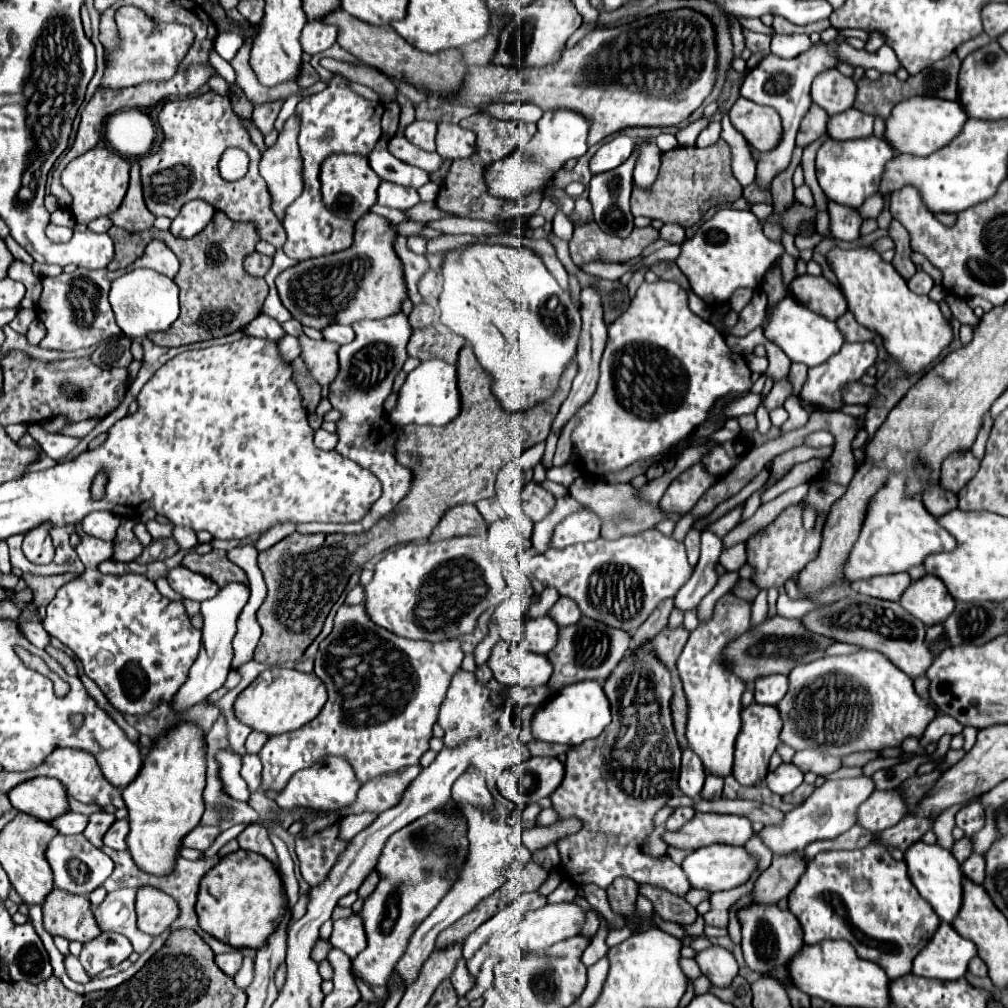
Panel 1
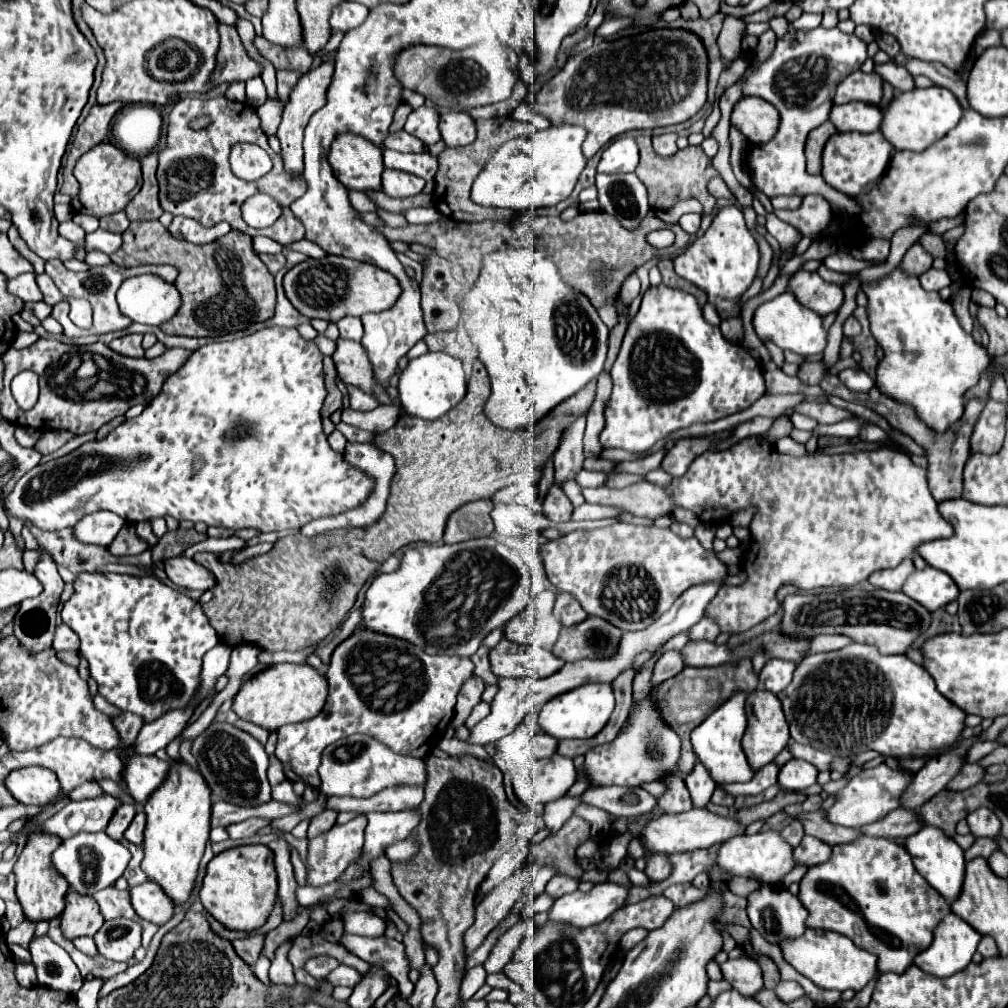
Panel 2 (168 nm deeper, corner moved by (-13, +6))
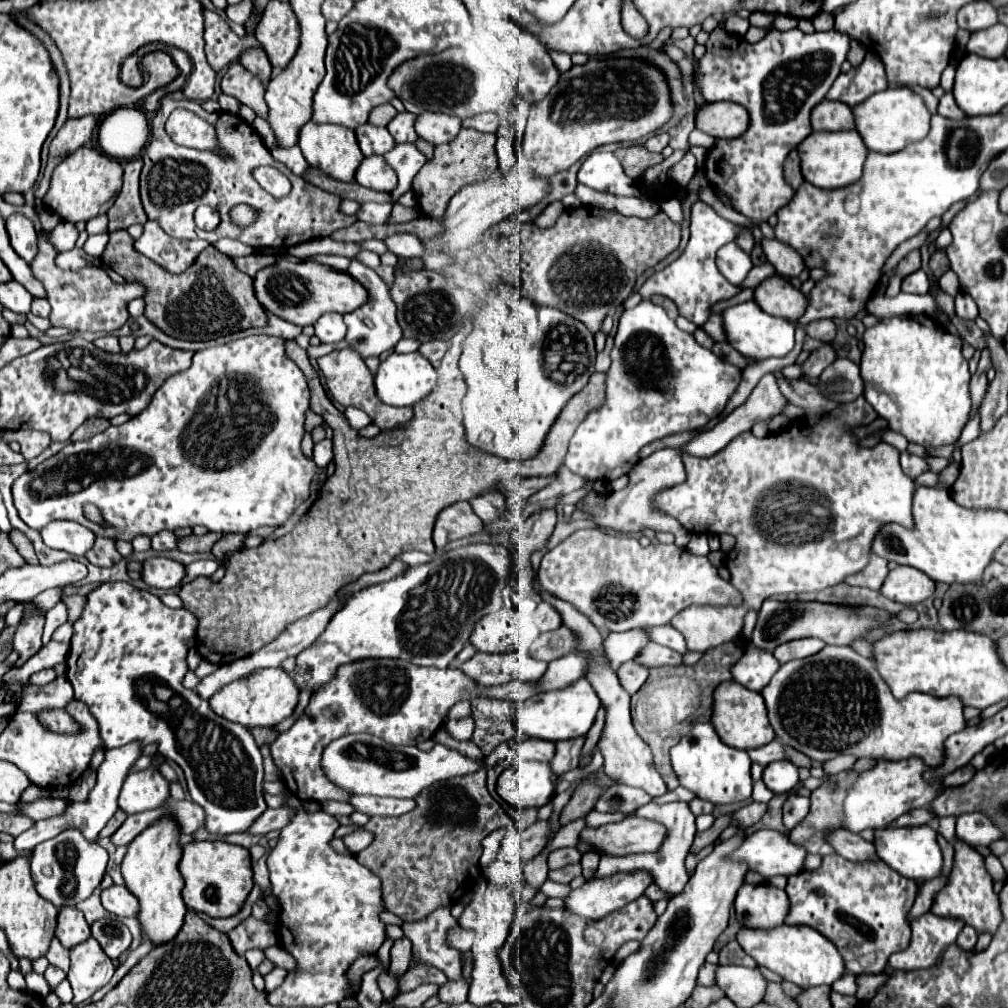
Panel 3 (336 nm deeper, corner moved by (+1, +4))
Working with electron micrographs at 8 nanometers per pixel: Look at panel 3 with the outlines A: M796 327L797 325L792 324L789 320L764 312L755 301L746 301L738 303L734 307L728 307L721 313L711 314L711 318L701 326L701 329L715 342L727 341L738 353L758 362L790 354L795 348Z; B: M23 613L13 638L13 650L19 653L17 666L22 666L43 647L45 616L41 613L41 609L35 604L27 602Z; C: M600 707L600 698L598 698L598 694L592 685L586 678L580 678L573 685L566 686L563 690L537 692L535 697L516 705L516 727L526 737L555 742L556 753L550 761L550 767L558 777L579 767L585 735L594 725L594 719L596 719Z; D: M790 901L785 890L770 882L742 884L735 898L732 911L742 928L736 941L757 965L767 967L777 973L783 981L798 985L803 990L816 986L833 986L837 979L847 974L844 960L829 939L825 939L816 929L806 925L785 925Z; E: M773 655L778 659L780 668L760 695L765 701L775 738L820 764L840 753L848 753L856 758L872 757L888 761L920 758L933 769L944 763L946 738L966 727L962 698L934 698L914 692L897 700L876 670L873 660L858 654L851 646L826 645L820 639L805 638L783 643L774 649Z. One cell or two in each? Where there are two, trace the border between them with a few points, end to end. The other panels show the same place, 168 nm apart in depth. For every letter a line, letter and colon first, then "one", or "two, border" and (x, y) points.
A: two, border (723, 312), (721, 316), (723, 333), (726, 340)
B: one
C: two, border (584, 736), (562, 739), (555, 742)
D: two, border (783, 924), (768, 929), (752, 929), (749, 926), (742, 926)
E: two, border (826, 645), (804, 658), (793, 658), (780, 664)

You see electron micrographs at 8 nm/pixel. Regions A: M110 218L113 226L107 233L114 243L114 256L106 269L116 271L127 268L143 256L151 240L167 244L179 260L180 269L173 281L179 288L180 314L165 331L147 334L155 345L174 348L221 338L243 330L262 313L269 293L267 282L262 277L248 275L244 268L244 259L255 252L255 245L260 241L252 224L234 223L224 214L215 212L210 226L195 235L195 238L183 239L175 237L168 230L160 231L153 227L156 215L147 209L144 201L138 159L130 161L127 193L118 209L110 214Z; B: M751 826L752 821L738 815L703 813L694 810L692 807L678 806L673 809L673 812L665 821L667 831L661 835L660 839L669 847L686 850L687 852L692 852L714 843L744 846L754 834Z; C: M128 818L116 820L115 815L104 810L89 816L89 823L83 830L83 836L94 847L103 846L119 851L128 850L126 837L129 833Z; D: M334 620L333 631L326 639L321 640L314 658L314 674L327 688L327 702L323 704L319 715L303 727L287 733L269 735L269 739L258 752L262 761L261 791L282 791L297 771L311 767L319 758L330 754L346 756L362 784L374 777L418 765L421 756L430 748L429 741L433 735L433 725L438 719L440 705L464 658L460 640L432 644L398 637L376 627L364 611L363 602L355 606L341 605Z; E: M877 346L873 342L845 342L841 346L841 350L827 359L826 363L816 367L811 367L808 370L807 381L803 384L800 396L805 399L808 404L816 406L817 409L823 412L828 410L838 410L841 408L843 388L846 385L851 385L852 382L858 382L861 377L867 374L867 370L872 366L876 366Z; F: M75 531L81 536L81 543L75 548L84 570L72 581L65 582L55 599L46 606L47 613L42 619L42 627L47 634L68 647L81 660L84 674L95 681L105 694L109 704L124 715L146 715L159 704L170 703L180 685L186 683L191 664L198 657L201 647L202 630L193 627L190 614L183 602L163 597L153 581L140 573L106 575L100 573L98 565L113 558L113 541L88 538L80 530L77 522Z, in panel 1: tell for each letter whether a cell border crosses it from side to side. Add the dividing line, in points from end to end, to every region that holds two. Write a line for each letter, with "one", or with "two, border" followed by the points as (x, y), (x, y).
A: two, border (113, 226), (115, 225), (131, 232), (152, 227)
B: two, border (696, 811), (678, 828), (667, 830)
C: two, border (116, 820), (103, 836), (104, 845)
D: one
E: one
F: one

